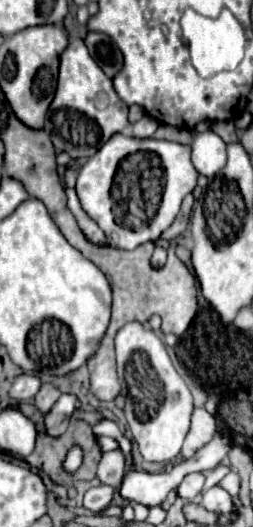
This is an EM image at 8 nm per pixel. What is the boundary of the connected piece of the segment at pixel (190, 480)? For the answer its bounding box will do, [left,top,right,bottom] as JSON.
[176,473,204,501]

